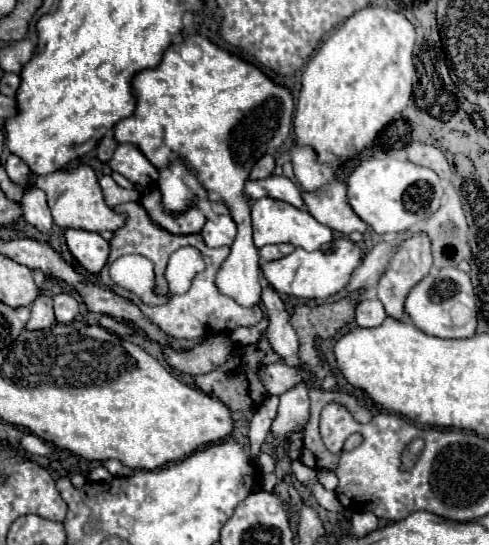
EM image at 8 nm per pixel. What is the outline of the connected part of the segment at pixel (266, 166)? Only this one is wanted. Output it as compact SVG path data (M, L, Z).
M266 154L266 156L262 156L262 160L258 160L258 164L252 168L250 178L252 178L252 180L264 180L264 178L272 176L272 172L274 172L274 158L272 158L270 154Z

